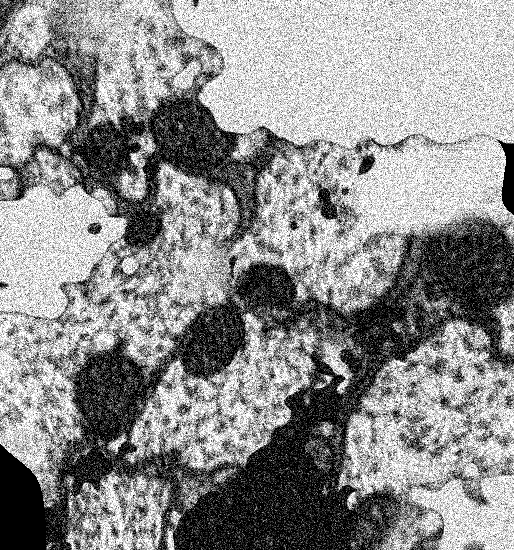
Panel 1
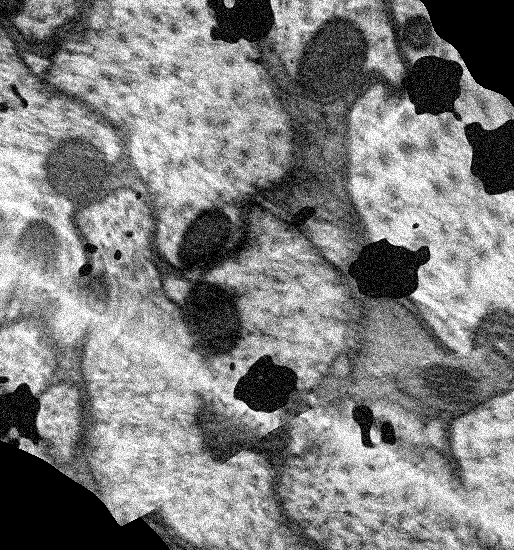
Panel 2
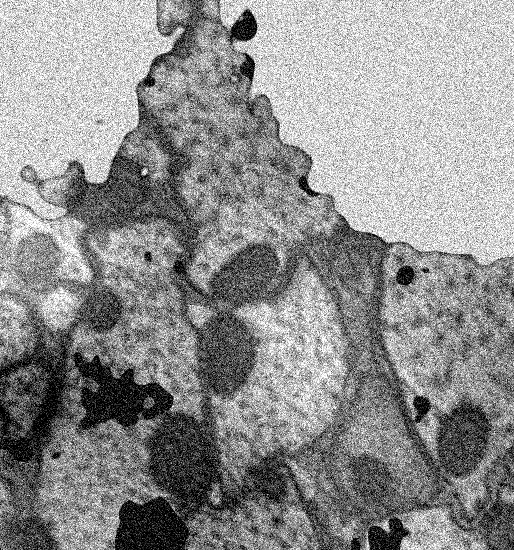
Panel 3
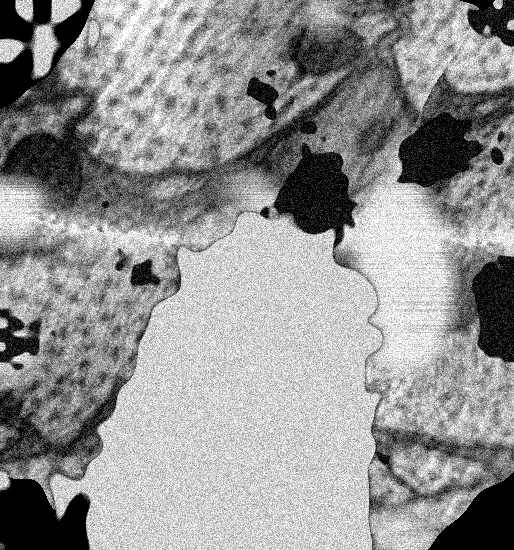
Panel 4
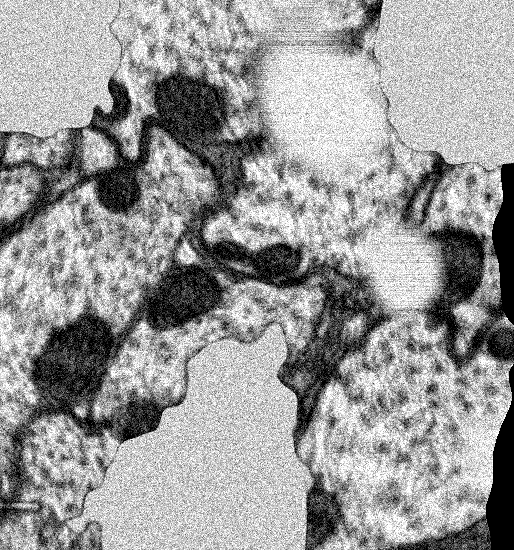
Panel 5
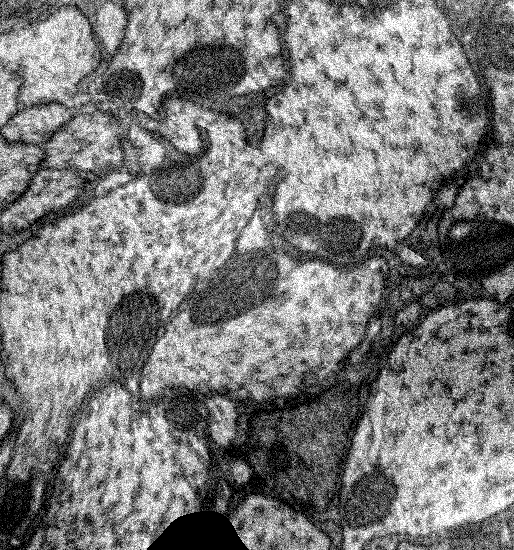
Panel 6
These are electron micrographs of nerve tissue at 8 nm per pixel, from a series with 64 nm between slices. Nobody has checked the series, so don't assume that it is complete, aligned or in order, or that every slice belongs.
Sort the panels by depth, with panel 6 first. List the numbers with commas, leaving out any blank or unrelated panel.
6, 5, 4, 3, 2, 1

